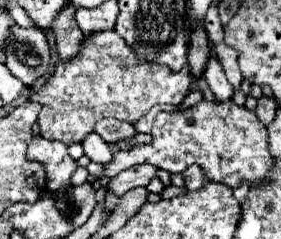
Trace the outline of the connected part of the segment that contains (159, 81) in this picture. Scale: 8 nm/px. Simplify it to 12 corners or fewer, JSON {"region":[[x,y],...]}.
{"region":[[115,31],[83,39],[31,101],[71,145],[99,119],[179,105],[189,67],[143,63]]}

